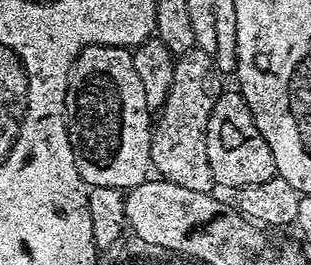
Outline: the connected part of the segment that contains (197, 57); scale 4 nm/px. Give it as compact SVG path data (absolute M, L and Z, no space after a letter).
M193 49L179 56L174 69L174 81L163 107L158 113L152 128L152 167L161 179L174 185L182 185L182 189L211 192L214 187L212 170L210 169L210 153L206 153L206 125L210 121L210 113L214 109L214 101L218 101L222 90L221 72L216 70L216 60L211 54Z

